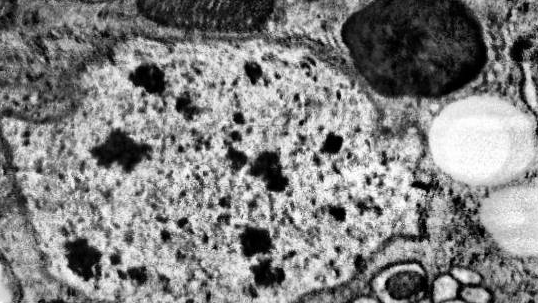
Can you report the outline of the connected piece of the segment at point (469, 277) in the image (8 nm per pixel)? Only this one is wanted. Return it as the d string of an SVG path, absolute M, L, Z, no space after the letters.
M453 267L449 271L461 285L481 285L481 275L473 269L467 269L467 267Z

